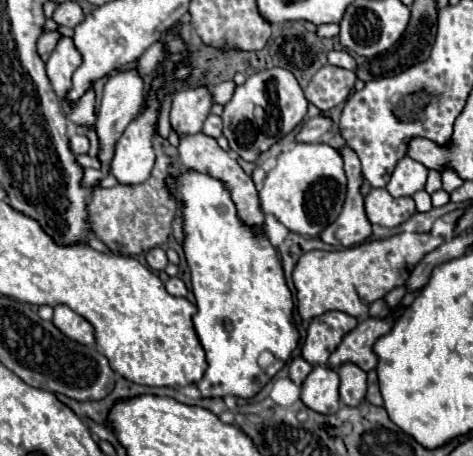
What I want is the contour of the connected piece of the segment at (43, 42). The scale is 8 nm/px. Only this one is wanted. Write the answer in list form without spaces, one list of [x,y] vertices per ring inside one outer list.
[[[56,29],[42,33],[42,37],[38,39],[38,53],[40,53],[40,57],[42,57],[44,61],[50,57],[50,53],[54,51],[54,47],[56,47],[56,43],[58,43],[60,37],[62,37],[62,35],[60,35]]]

